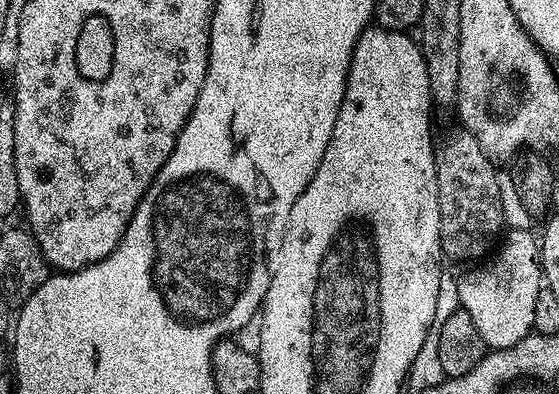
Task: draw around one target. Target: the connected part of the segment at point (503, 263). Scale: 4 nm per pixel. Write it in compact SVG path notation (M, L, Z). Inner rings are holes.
M527 229L508 230L502 240L503 248L501 243L494 252L492 263L472 266L464 270L467 272L463 276L458 276L459 306L473 317L473 325L477 325L477 333L481 333L484 348L512 347L532 334L533 305L543 283L543 269L539 261L540 240L536 236L534 239L531 233Z

